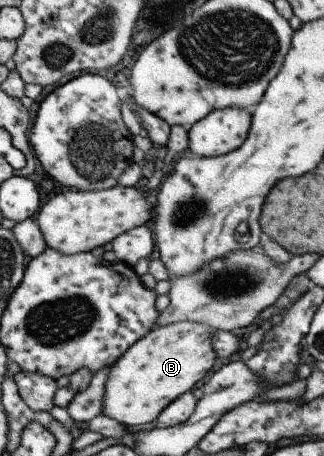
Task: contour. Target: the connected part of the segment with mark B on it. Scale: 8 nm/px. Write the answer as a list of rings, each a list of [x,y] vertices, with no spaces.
[[[190,321],[173,322],[149,330],[112,363],[105,382],[101,414],[125,427],[139,427],[153,421],[176,397],[193,390],[193,385],[213,367],[216,353],[212,337],[216,331],[215,328]]]

